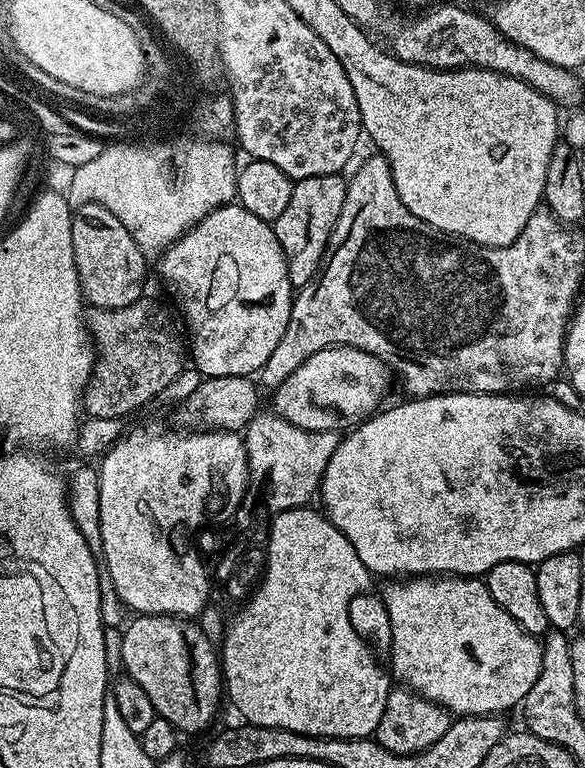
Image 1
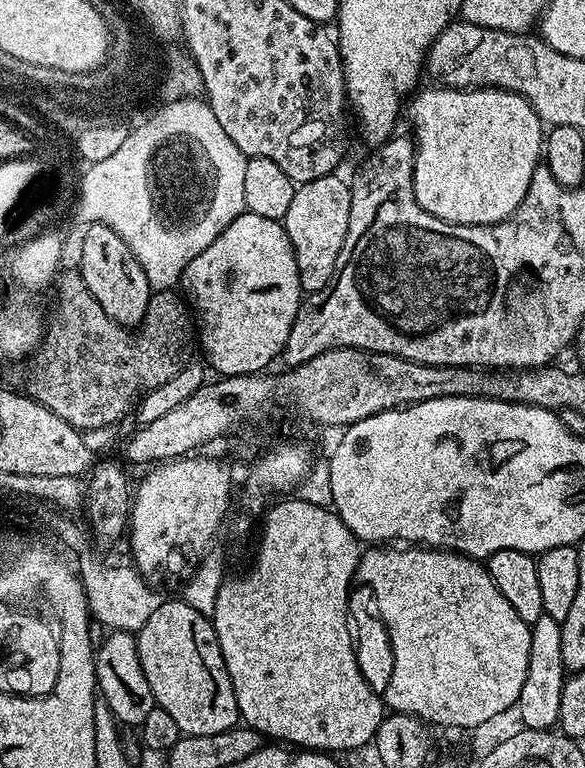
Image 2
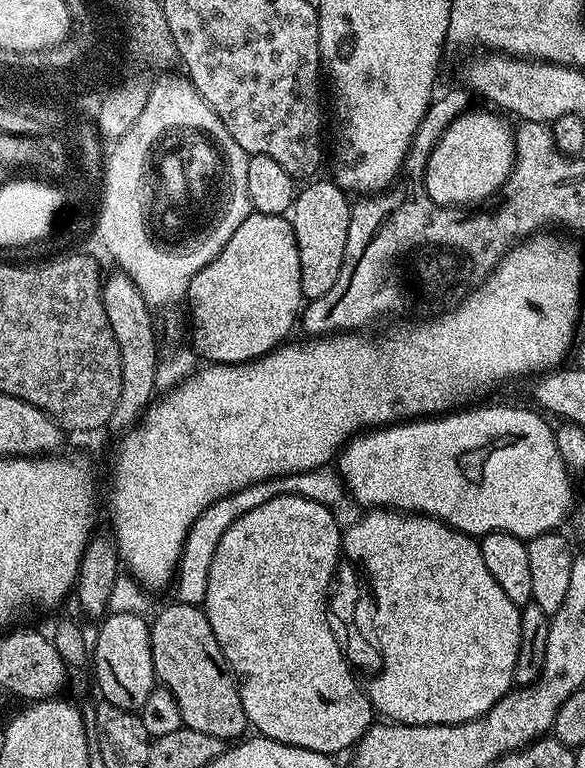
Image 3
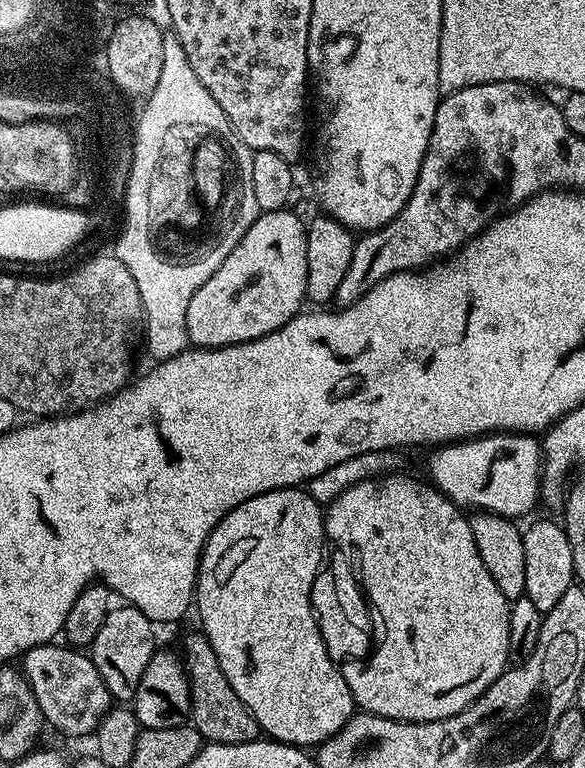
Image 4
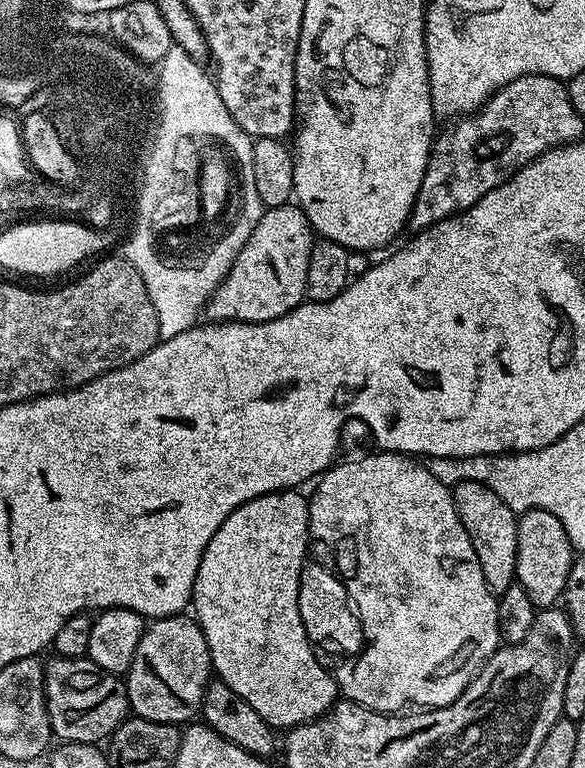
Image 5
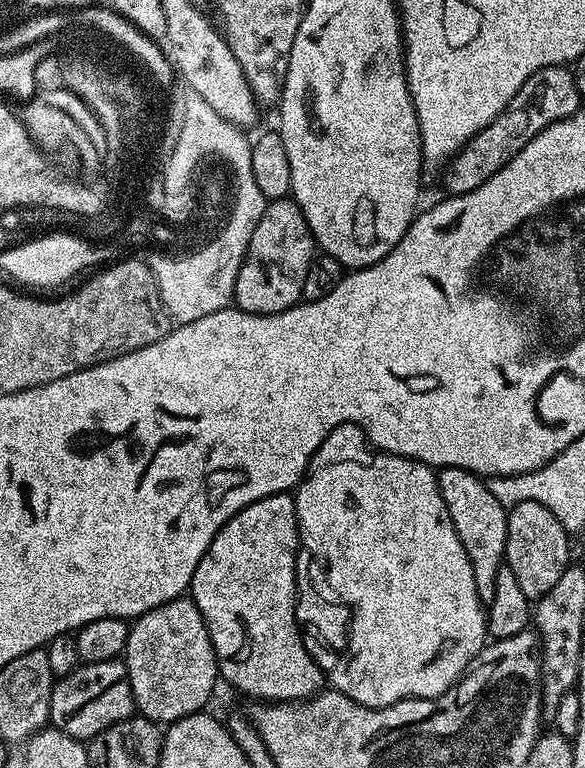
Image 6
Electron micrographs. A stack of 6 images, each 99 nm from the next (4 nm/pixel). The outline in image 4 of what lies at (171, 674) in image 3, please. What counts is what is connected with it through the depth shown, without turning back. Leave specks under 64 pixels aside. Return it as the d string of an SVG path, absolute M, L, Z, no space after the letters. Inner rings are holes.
M195 631L185 638L182 651L182 663L188 674L192 699L192 727L200 731L201 737L212 737L218 744L241 744L257 739L261 735L260 723L252 717L242 698L234 694L234 686L226 682L226 674L222 674L222 666L218 666L218 654L214 654L214 646L210 646L208 637L203 631Z

